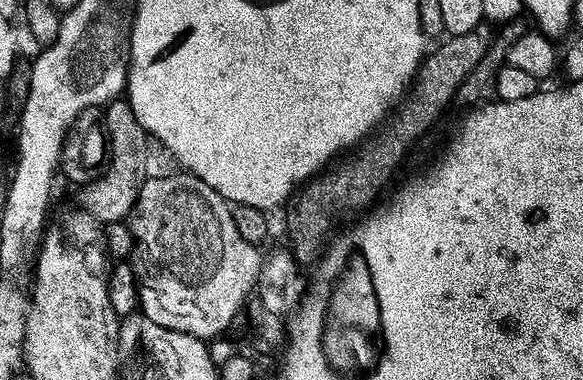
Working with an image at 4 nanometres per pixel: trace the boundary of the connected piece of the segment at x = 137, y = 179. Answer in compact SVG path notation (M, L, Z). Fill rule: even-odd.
M116 98L104 111L104 129L110 139L112 160L104 172L97 174L91 182L83 184L79 206L87 211L97 223L125 222L131 216L134 205L138 201L138 193L142 193L142 185L150 178L148 171L148 143L150 136L142 129L132 107L123 98Z

